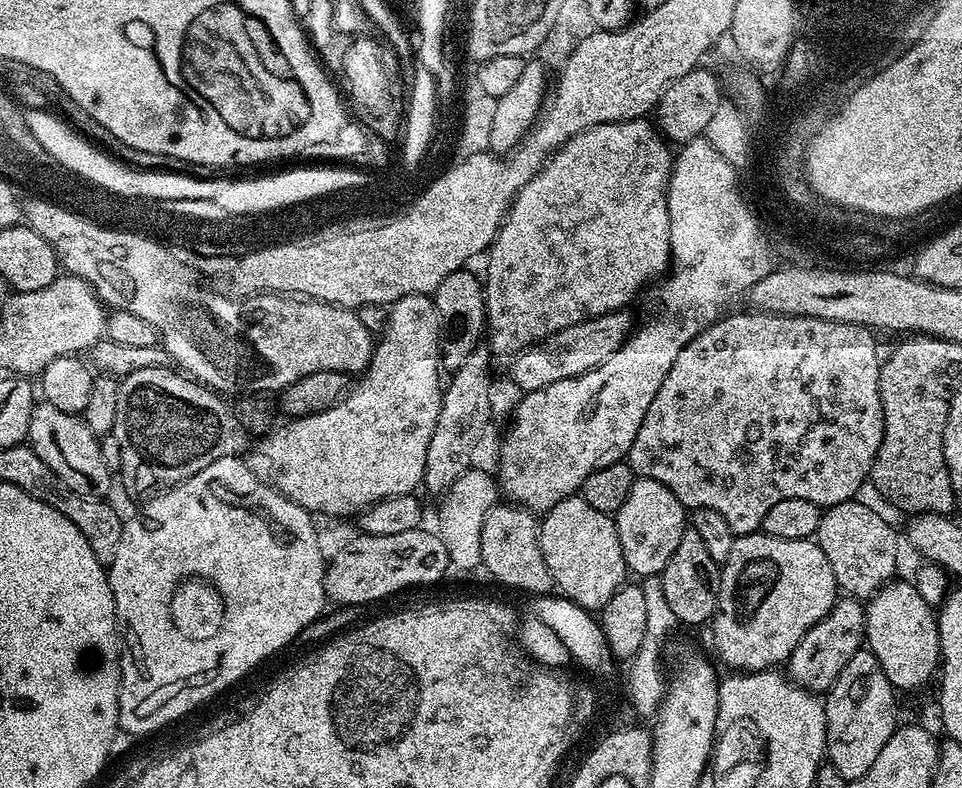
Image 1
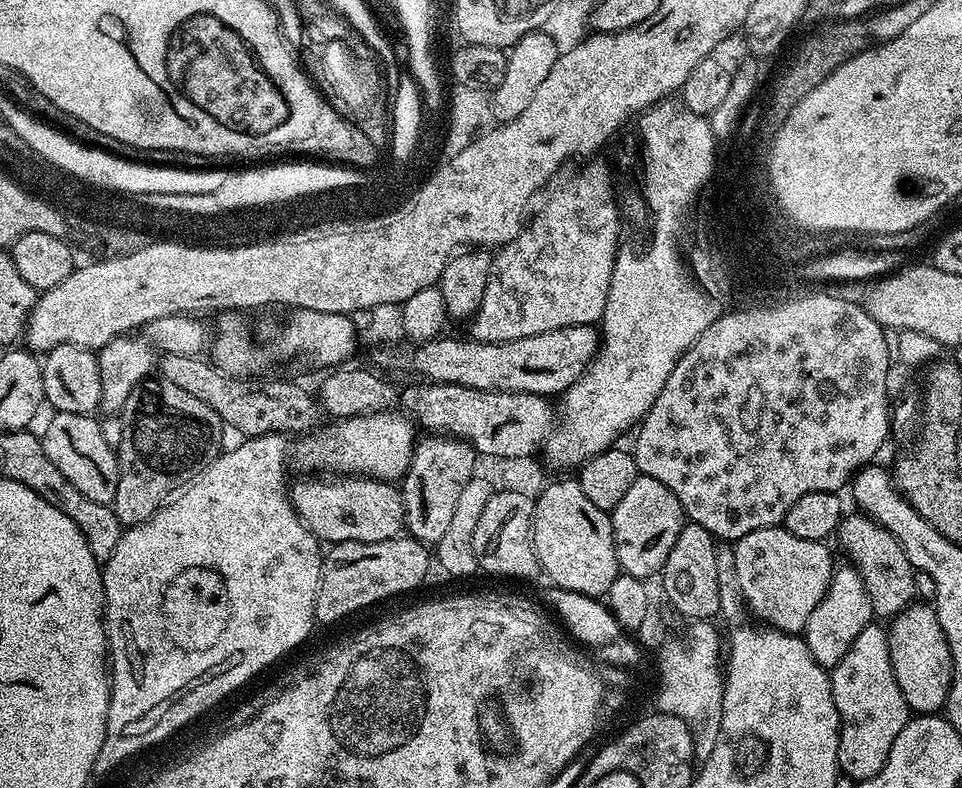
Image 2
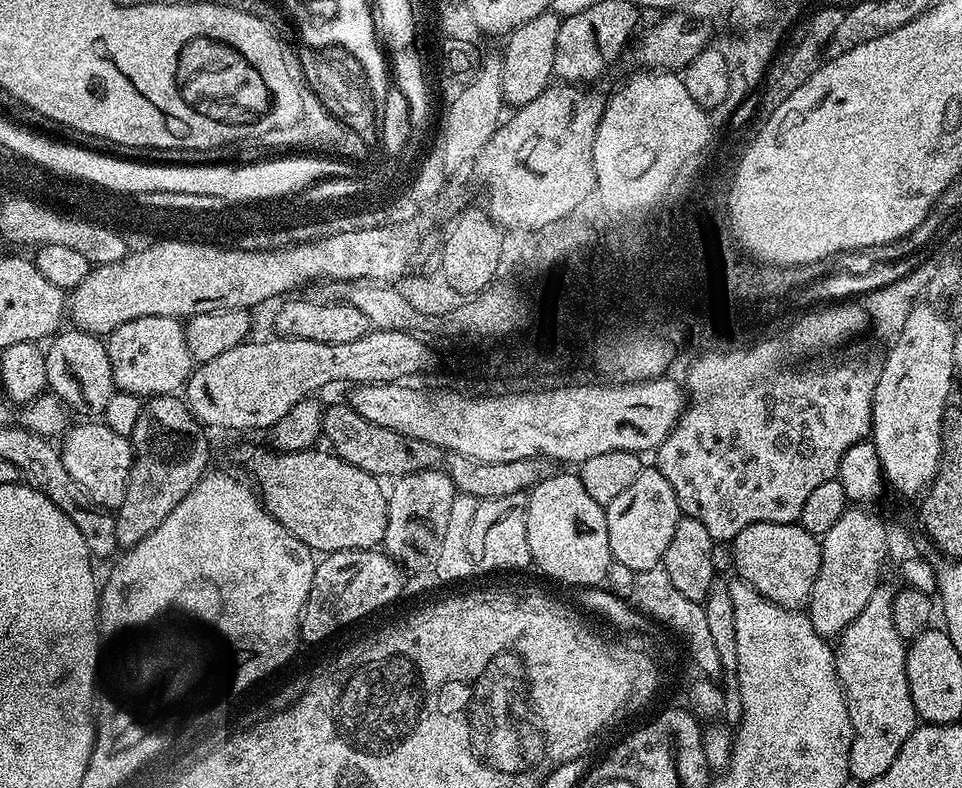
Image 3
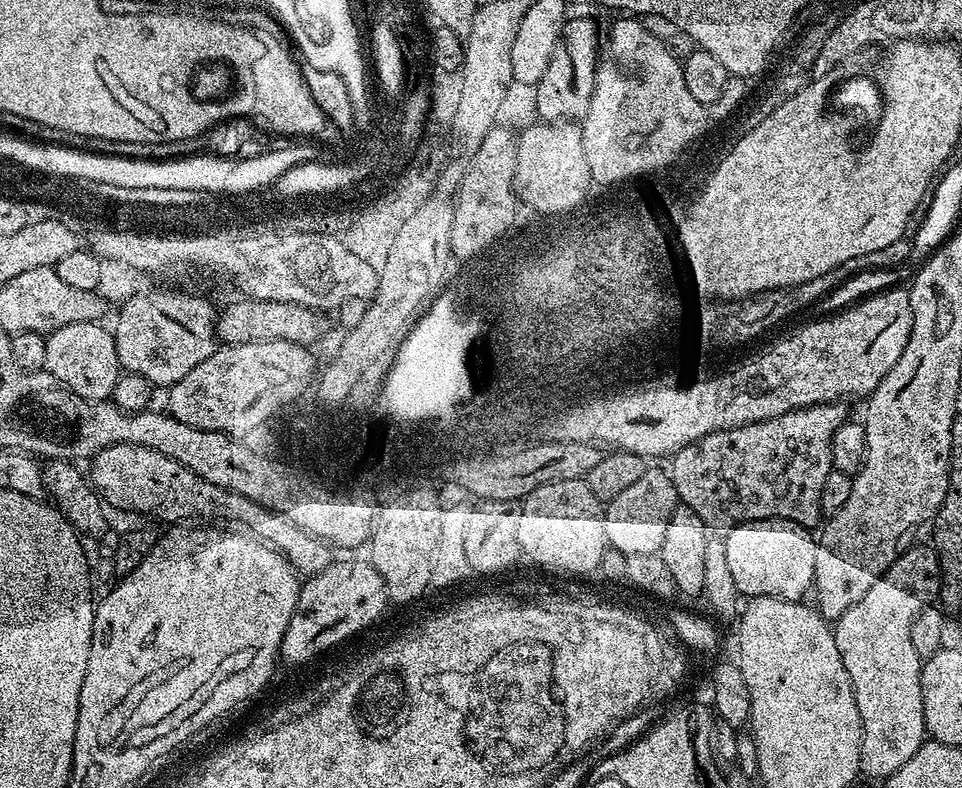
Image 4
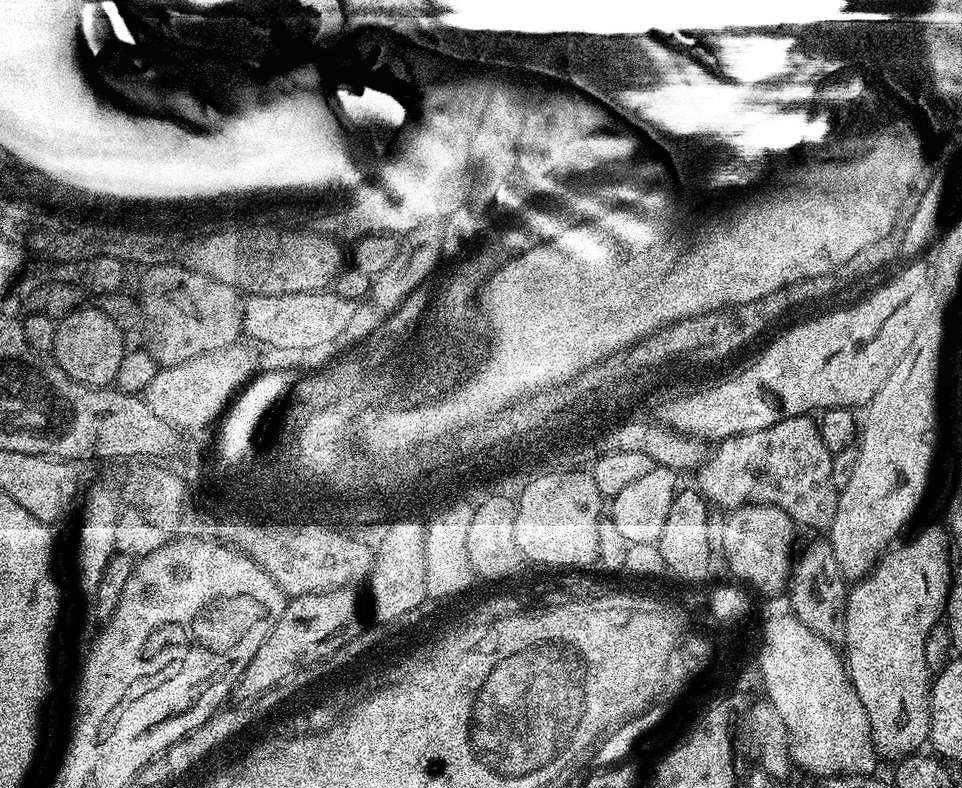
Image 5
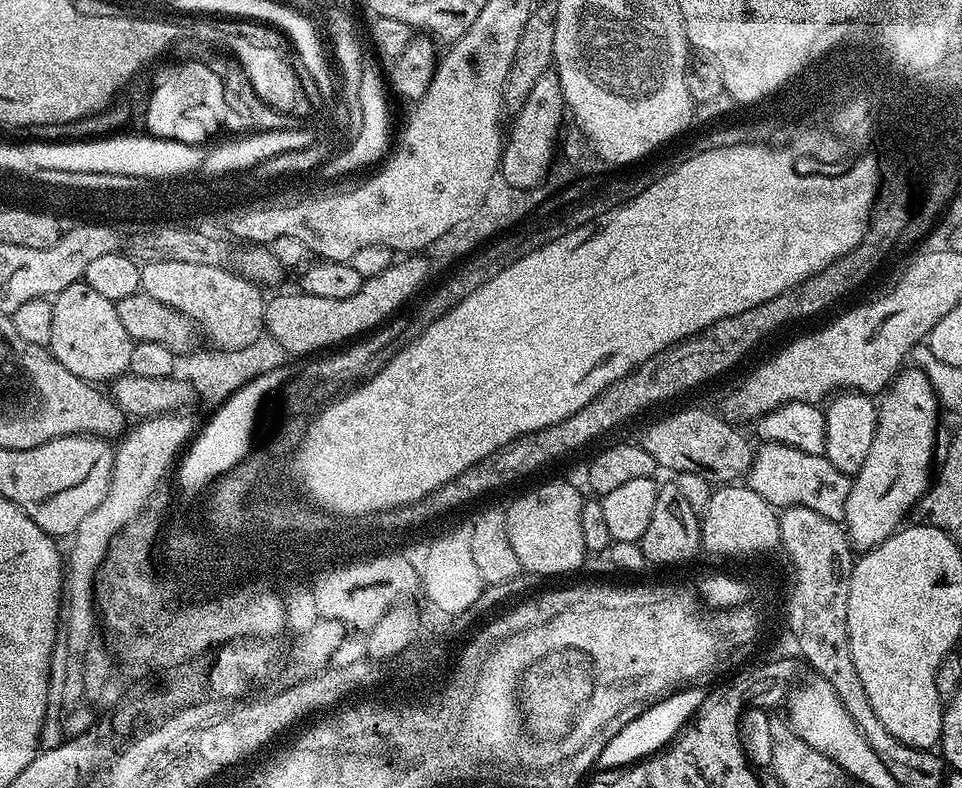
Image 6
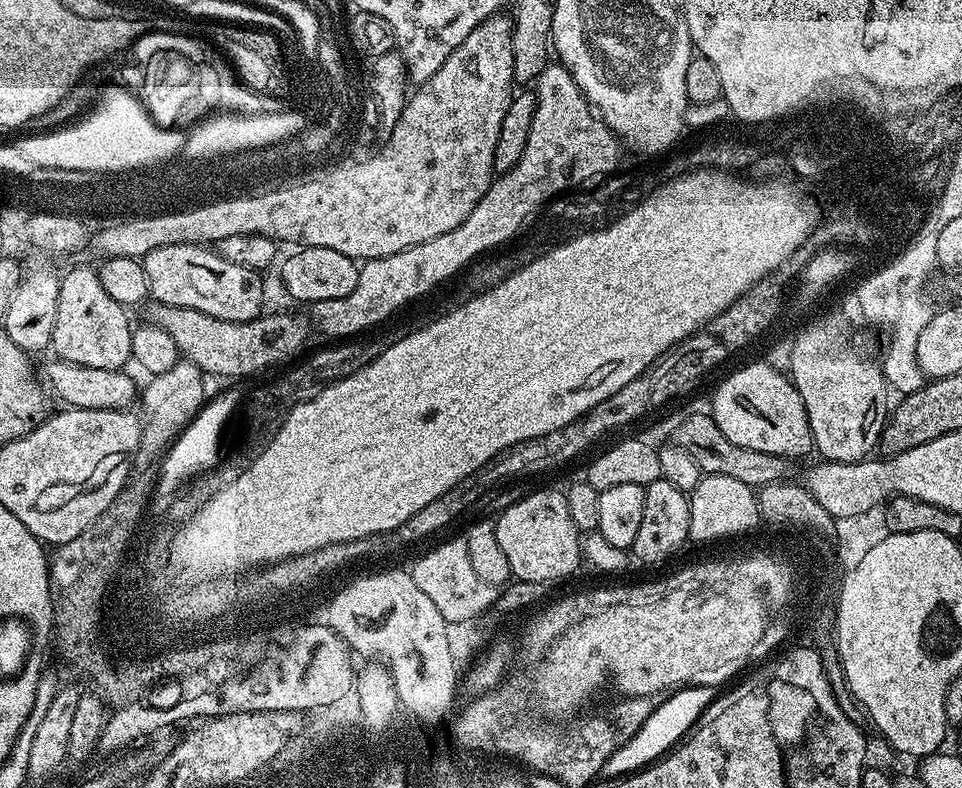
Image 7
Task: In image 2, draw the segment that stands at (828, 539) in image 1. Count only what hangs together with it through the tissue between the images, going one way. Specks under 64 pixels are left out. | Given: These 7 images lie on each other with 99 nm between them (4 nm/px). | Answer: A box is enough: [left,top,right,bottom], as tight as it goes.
[840,515,917,618]

